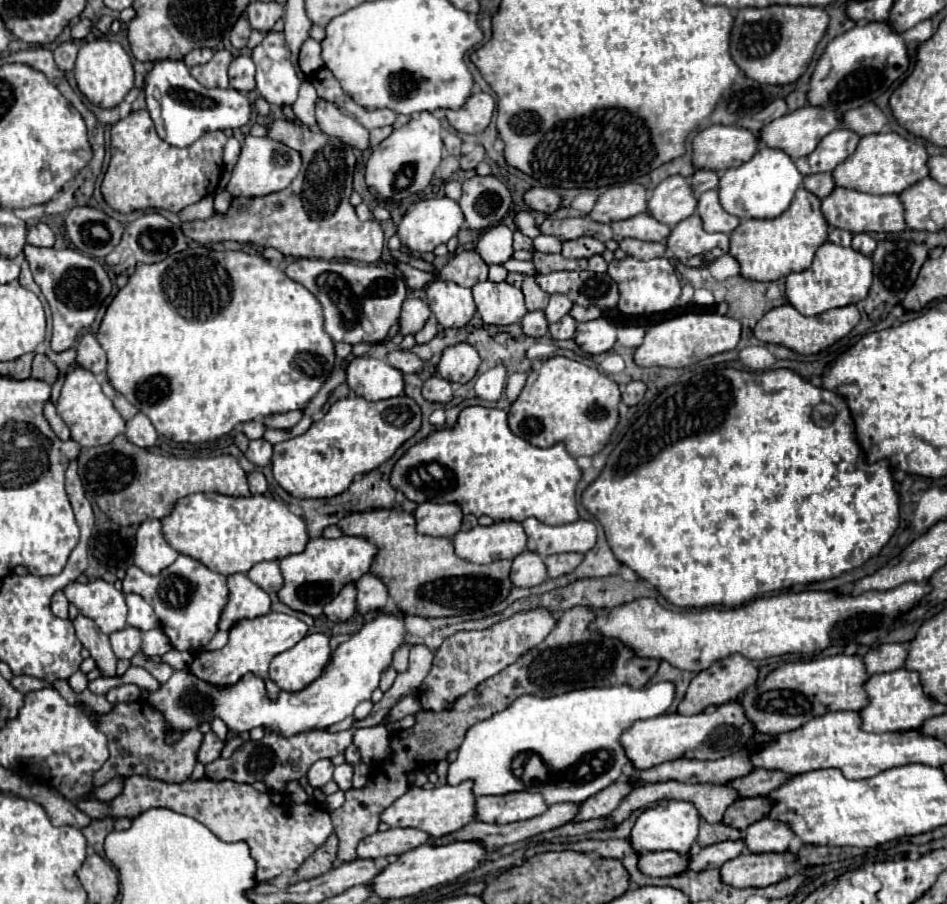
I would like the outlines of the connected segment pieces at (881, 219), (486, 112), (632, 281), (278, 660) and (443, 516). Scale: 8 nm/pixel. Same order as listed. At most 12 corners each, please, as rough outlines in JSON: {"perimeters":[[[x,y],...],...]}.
{"perimeters":[[[846,187],[822,199],[830,227],[904,231],[898,195]],[[474,93],[446,119],[458,133],[488,127],[496,103],[488,93]],[[614,259],[624,315],[662,313],[680,297],[668,259]],[[310,633],[272,659],[270,679],[300,691],[322,675],[328,637]],[[420,503],[416,531],[454,537],[462,511],[454,503]]]}

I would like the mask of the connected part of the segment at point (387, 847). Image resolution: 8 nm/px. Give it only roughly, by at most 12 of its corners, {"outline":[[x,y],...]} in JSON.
{"outline":[[420,829],[378,831],[358,845],[360,859],[402,855],[428,841]]}

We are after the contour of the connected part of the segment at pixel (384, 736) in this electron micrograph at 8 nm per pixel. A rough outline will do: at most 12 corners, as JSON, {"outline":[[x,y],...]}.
{"outline":[[384,725],[356,729],[353,743],[368,766],[390,757]]}

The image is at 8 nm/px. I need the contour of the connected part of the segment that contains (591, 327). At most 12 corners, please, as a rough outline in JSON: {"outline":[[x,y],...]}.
{"outline":[[606,319],[576,325],[582,351],[600,355],[616,343],[616,327]]}

